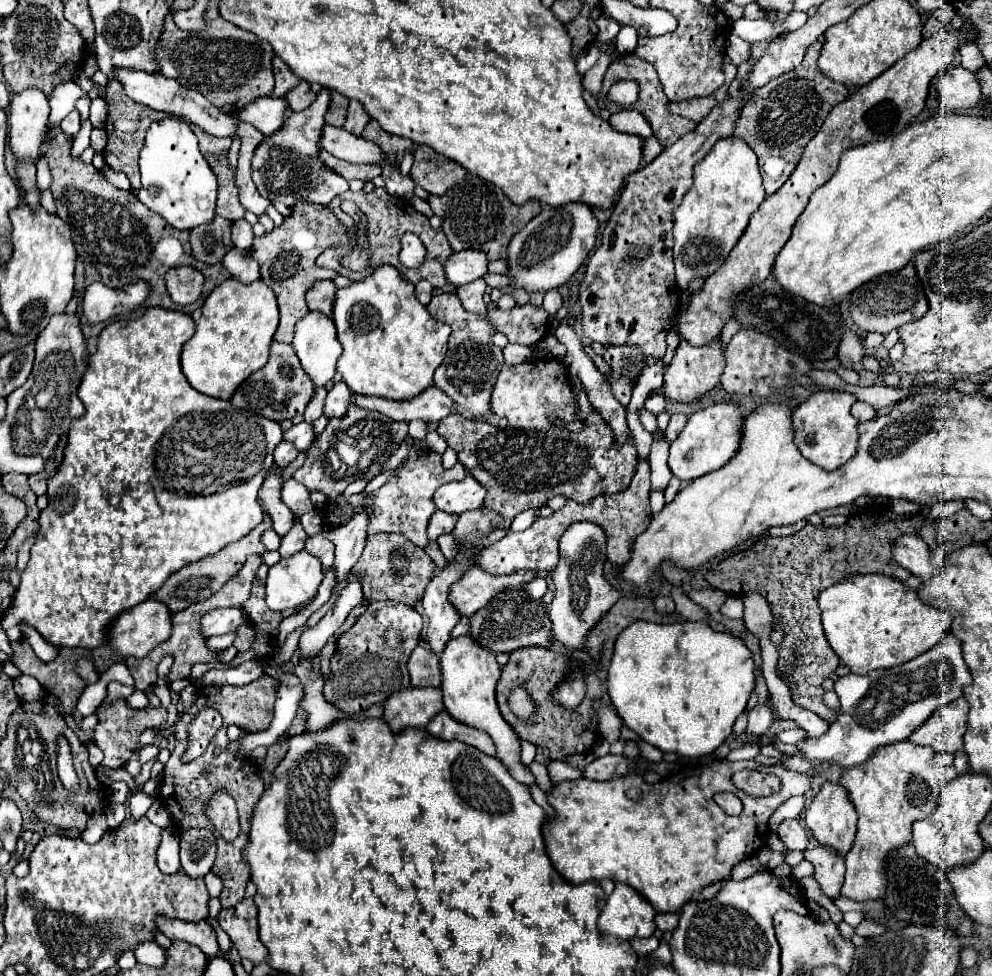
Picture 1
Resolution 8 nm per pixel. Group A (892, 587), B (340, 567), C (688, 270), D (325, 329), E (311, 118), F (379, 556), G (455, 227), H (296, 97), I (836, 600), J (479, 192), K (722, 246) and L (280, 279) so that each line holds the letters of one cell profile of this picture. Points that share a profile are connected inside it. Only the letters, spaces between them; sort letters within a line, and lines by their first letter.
A I
B
C K
D
E
F
G J
H
L

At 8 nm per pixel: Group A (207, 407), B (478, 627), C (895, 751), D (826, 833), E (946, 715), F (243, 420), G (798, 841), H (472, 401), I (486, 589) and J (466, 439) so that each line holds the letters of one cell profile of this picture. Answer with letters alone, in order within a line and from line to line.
A F
B
C
D
E
G
H
I
J

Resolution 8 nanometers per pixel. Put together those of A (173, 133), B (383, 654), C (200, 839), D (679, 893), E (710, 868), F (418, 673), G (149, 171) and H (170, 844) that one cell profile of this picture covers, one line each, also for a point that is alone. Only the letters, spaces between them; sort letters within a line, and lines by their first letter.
A G
B
C
D E
F
H

